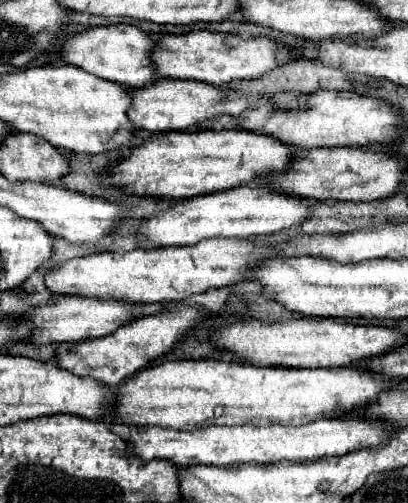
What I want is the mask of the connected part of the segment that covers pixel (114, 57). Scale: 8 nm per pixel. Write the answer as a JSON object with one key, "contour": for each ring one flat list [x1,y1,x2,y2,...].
{"contour":[[129,24,91,28,69,38,63,46,65,62,73,66,81,66,85,68,85,72,95,74,103,80,111,80,129,88,143,88,155,82,155,72,151,70,153,50,155,50,155,40,149,34,145,34,141,28]]}

